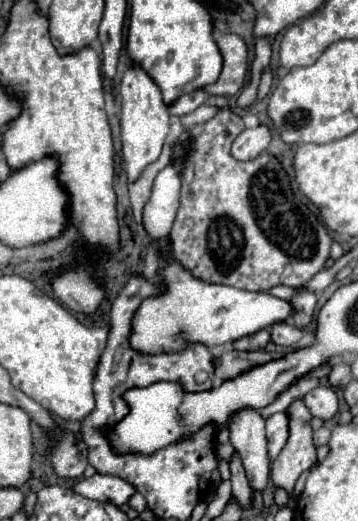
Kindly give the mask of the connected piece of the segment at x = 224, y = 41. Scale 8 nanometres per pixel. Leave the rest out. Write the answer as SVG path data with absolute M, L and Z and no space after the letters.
M223 34L217 38L217 46L223 54L223 72L215 84L205 86L205 92L215 96L235 96L245 88L249 74L247 44L237 34Z

